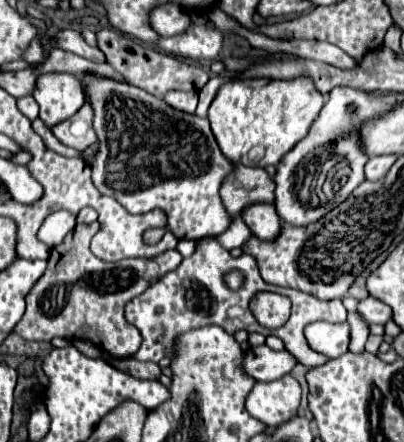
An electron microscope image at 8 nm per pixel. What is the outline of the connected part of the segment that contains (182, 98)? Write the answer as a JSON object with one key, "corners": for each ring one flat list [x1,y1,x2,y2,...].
{"corners":[[172,90,170,94,164,96,166,104,170,104,172,108,186,112,186,114,194,114,196,112,196,104,198,104,198,94,196,92,178,92]]}

